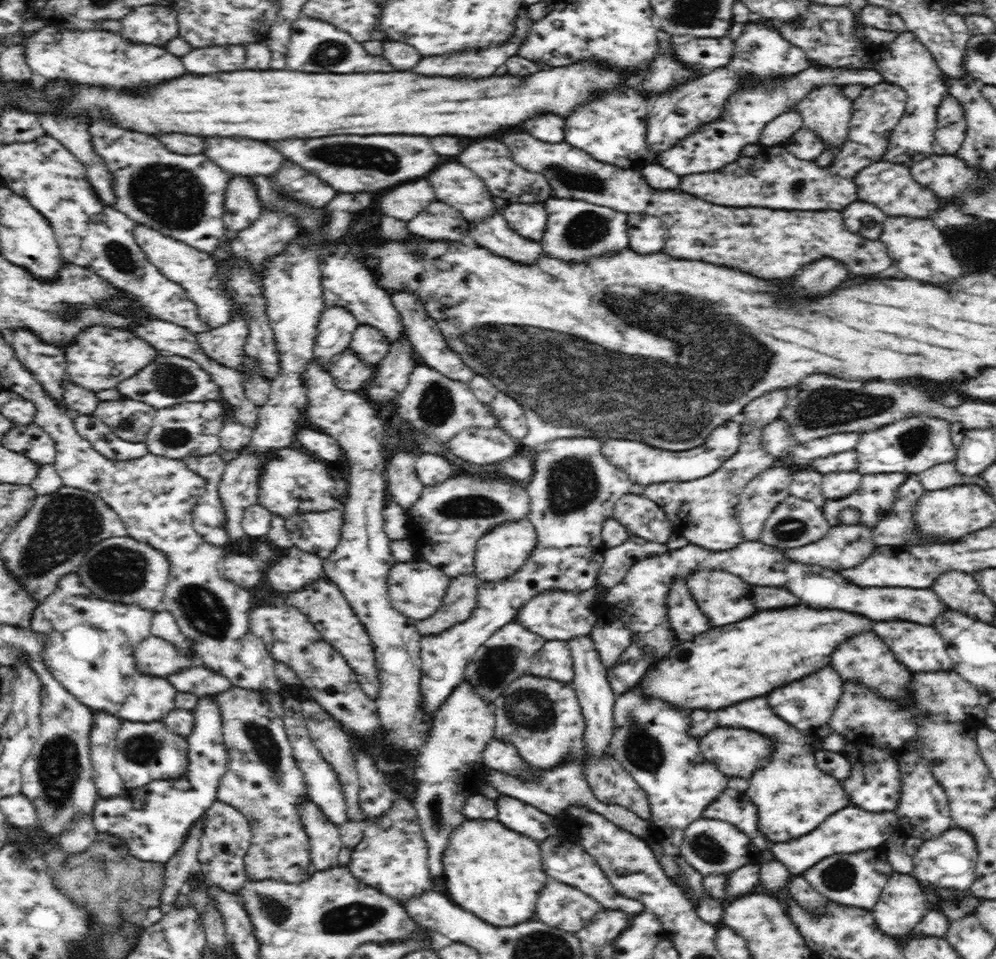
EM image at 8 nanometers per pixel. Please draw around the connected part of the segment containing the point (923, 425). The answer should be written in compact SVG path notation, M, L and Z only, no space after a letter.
M916 415L888 424L888 428L860 434L860 442L854 448L858 452L858 470L862 474L901 472L915 474L936 464L952 462L957 455L950 437L951 424L938 417Z

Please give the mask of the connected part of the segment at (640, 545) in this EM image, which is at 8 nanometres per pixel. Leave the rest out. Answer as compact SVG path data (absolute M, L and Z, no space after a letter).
M636 535L628 538L615 547L607 547L603 552L603 563L597 575L597 582L605 588L612 588L622 582L630 568L648 557L669 553L665 544L660 544Z

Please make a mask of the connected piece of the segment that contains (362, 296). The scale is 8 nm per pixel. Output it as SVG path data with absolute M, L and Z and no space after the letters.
M340 244L338 252L328 256L328 260L320 267L322 271L322 287L324 302L328 306L342 306L348 312L352 312L356 316L356 320L360 324L370 324L374 328L378 328L380 332L384 332L386 340L389 344L398 342L400 336L404 334L404 326L400 320L398 310L394 308L388 292L384 292L382 288L376 286L372 274L362 266L362 262L358 260L358 246L348 246L348 244Z

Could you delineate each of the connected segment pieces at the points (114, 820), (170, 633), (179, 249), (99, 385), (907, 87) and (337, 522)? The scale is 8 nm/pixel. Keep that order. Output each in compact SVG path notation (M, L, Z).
M210 695L200 697L197 707L191 711L194 728L186 737L189 746L188 764L186 764L186 773L182 777L174 781L160 780L146 784L144 787L126 789L124 794L114 796L110 800L101 799L100 796L96 800L92 819L97 832L114 835L122 841L122 845L126 845L126 851L130 855L142 861L166 863L170 860L170 857L180 850L180 846L183 846L193 824L202 819L212 804L218 800L218 786L227 772L228 753L224 746L220 705L212 700L212 697Z
M156 611L153 613L151 635L171 642L184 656L192 659L194 667L202 665L202 659L192 647L192 641L179 629L171 612Z
M142 224L136 226L136 230L133 230L133 232L136 234L134 236L136 244L140 244L140 248L144 248L146 258L160 272L164 272L164 276L168 276L168 280L180 284L186 290L188 298L198 304L200 320L204 320L210 328L220 328L220 326L229 324L229 321L233 318L232 301L225 296L222 287L220 287L216 264L210 258L210 254L194 250L188 244L182 244L178 240L172 240L168 236L158 234L156 229L142 226Z
M96 326L78 334L74 344L66 348L66 372L74 384L96 393L114 388L121 380L140 372L159 354L151 344L136 338L132 332L106 330Z
M910 31L902 32L892 42L880 48L879 54L874 60L872 70L883 76L883 82L895 84L906 92L907 103L904 116L892 130L888 139L883 160L892 164L906 164L912 166L917 161L924 160L933 154L931 144L936 130L936 110L942 102L942 98L948 94L947 84L942 80L942 72L932 58L932 52L928 50Z
M340 509L326 512L292 513L284 526L293 546L325 559L332 554L340 540L344 515Z

